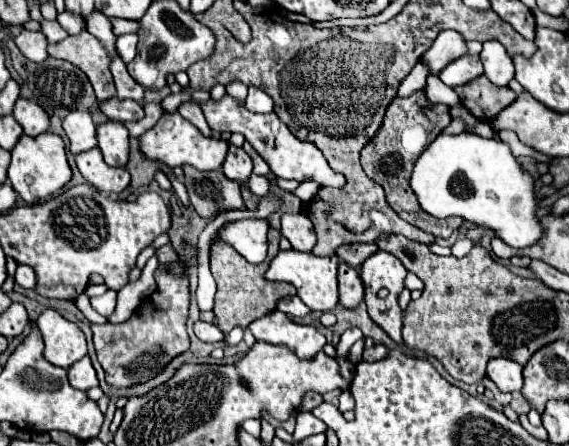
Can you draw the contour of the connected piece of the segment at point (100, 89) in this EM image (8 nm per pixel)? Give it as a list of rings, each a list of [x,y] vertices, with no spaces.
[[[82,31],[78,35],[70,35],[62,43],[48,45],[48,53],[50,53],[50,57],[70,61],[78,69],[82,69],[86,73],[86,77],[90,79],[90,83],[96,91],[96,97],[100,101],[112,99],[116,95],[114,81],[112,81],[112,75],[108,69],[110,57],[92,33]]]

